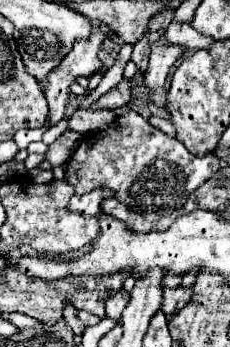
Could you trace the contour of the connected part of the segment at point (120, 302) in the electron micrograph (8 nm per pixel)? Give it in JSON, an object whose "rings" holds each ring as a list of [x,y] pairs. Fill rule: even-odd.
{"rings":[[[120,289],[116,295],[112,295],[112,297],[106,301],[106,317],[110,317],[110,319],[114,319],[116,323],[120,323],[122,311],[124,311],[124,307],[128,305],[128,299],[130,299],[130,295],[128,295],[124,289]]]}

